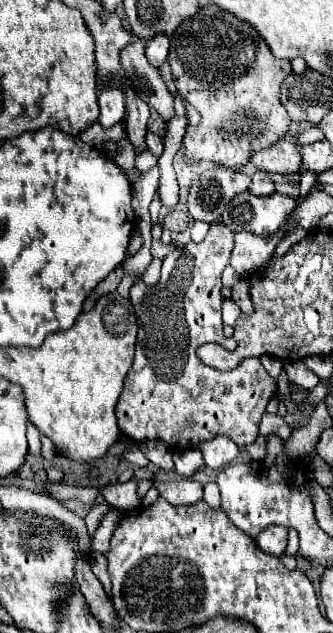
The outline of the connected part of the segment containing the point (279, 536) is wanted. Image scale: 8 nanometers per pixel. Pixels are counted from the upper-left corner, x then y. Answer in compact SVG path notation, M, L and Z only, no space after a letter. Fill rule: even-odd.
M270 526L256 538L258 546L264 552L270 552L272 556L280 556L286 550L288 544L288 530L284 526Z

